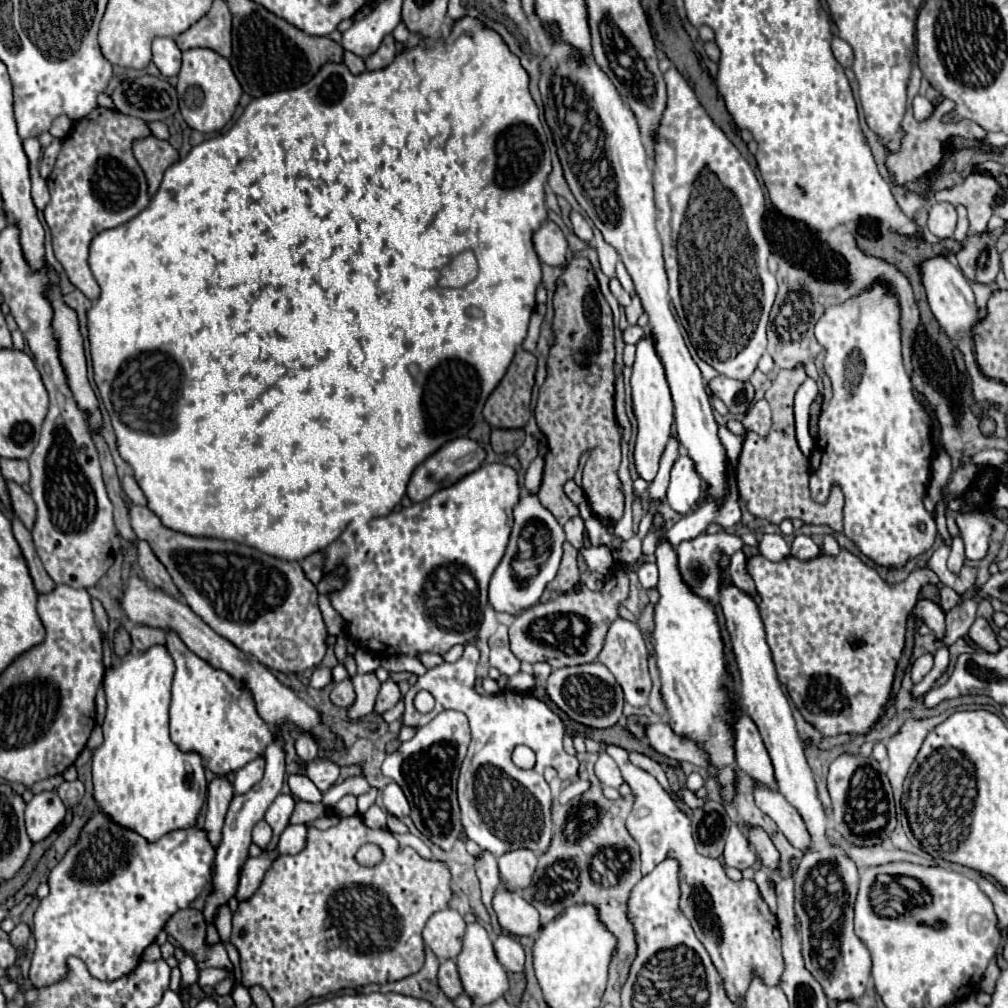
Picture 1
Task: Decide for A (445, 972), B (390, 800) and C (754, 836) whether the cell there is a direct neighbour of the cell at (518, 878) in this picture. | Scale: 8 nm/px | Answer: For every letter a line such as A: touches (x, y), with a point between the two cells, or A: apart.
A: apart
B: apart
C: apart

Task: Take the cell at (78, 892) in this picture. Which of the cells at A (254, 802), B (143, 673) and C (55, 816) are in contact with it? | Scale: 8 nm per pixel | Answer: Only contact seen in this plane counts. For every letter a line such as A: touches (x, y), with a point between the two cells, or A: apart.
A: touches (212, 866)
B: touches (139, 833)
C: apart

